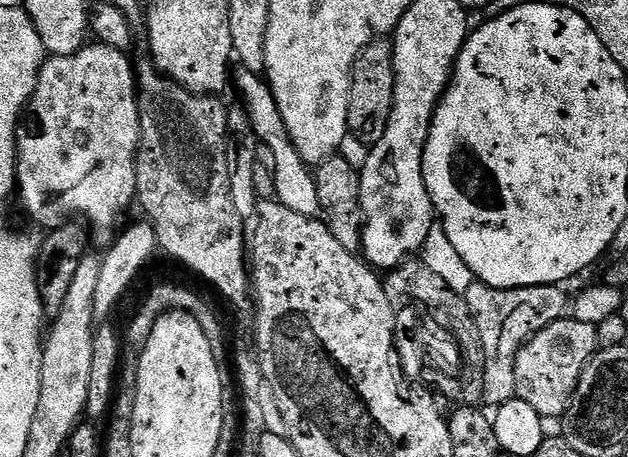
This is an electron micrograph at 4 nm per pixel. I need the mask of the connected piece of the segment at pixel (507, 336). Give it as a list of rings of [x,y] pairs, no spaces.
[[[475,282],[467,293],[463,295],[464,301],[470,306],[470,314],[478,326],[478,334],[482,338],[482,350],[484,351],[484,386],[482,395],[492,403],[499,406],[516,396],[516,379],[514,378],[514,366],[520,353],[520,347],[536,332],[546,330],[556,320],[565,319],[570,308],[570,296],[564,293],[563,287],[555,284],[543,284],[542,286],[530,286],[529,288],[495,288],[489,284]]]

